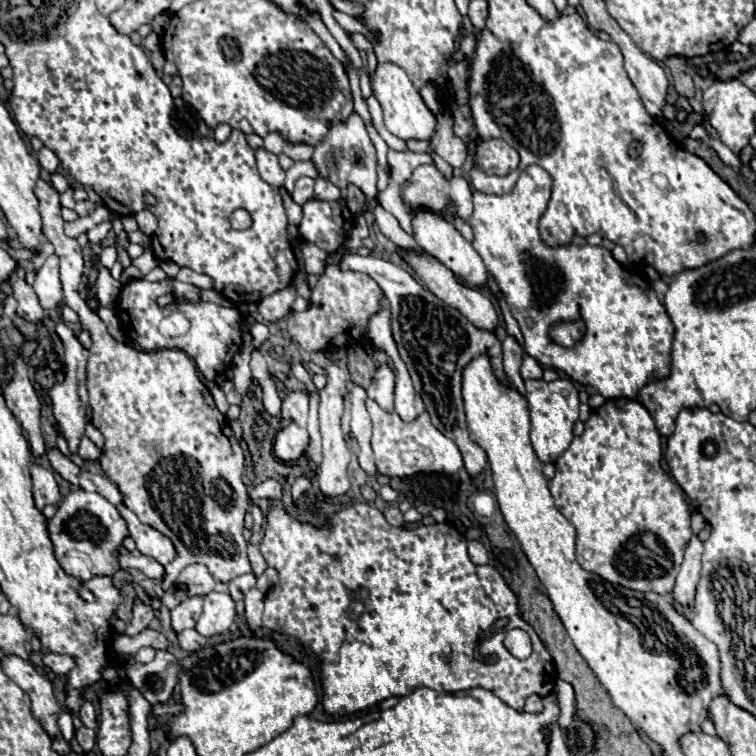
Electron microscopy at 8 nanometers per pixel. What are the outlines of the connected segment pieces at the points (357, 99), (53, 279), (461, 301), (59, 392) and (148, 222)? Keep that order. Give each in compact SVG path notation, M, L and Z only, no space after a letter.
M352 69L352 73L348 75L350 77L350 89L352 89L352 97L354 97L354 111L366 121L366 123L372 123L372 117L370 117L370 111L368 111L368 105L360 93L360 85L358 85L358 71Z
M50 255L42 265L42 269L36 273L36 281L32 287L44 309L56 309L64 297L58 267L60 267L60 259L56 255Z
M406 253L408 255L408 265L416 271L416 275L424 281L424 285L436 295L440 297L444 303L452 305L456 311L460 311L468 321L472 321L472 325L476 325L478 329L488 329L490 333L496 331L498 327L498 313L492 305L492 301L488 297L484 297L480 293L480 289L472 289L472 287L466 287L464 283L460 283L454 273L450 269L446 269L440 261L436 261L434 257L430 257L428 253L424 255L416 255L416 253Z
M58 323L56 325L56 333L58 333L58 337L62 339L62 343L64 343L64 381L62 383L58 383L58 385L54 385L52 389L50 389L50 399L52 399L52 405L50 405L50 409L52 409L52 413L54 413L54 419L58 421L58 429L60 429L60 433L66 437L66 441L68 441L68 447L70 447L70 451L72 453L76 453L78 451L78 443L80 443L80 437L84 435L84 425L86 425L86 421L84 421L84 417L86 417L86 409L88 409L88 389L86 389L86 379L88 379L88 375L86 375L86 365L88 365L88 349L84 349L84 345L80 345L80 339L78 339L78 335L66 325L66 323Z
M140 211L140 213L136 213L136 221L138 221L140 231L142 231L144 235L152 235L152 233L156 231L156 227L158 227L158 221L156 221L156 217L154 217L150 211Z

